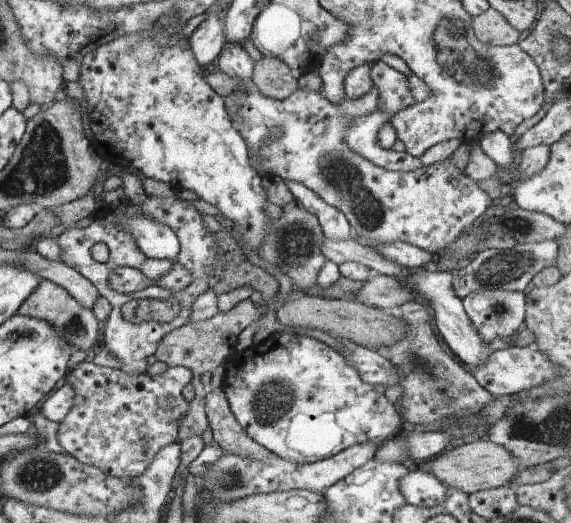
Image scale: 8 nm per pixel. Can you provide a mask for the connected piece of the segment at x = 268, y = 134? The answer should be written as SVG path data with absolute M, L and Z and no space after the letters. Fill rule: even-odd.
M253 85L247 86L242 93L236 91L226 97L232 123L235 123L239 134L250 142L252 160L262 159L262 168L257 168L259 174L277 175L285 182L303 183L324 202L346 215L354 235L368 240L369 244L399 241L416 245L430 254L438 254L468 231L473 222L492 204L490 196L464 171L456 168L452 157L414 171L388 171L361 158L344 143L347 125L352 118L373 114L378 109L378 92L375 86L365 96L345 99L338 106L332 104L322 93L300 89L291 97L280 101L262 95ZM275 131L279 131L281 135L273 135Z

